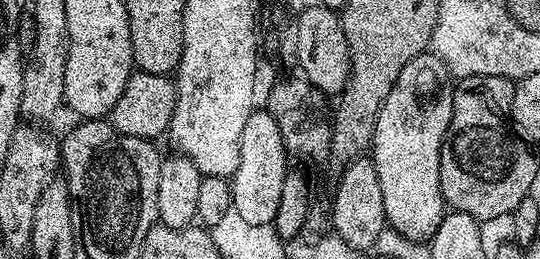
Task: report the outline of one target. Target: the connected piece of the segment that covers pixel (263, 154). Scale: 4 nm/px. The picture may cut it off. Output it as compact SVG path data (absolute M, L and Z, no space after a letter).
M254 111L242 127L238 171L230 178L232 206L248 225L271 225L278 215L278 198L282 196L282 179L290 172L290 154L284 147L282 131L267 111Z

